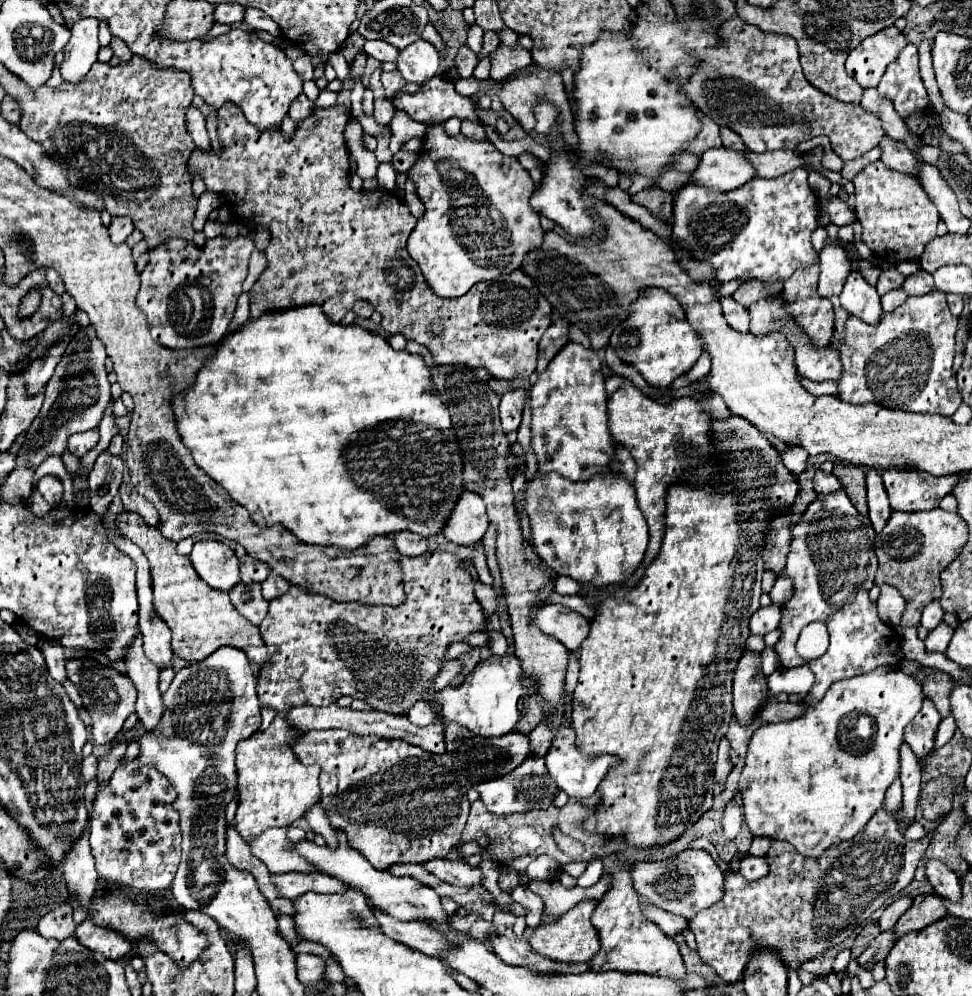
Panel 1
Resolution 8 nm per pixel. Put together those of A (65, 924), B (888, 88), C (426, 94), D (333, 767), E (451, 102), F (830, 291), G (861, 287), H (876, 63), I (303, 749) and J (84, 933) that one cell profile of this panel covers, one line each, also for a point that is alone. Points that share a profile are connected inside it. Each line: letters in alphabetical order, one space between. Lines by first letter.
A
B
C E
D I
F
G
H
J

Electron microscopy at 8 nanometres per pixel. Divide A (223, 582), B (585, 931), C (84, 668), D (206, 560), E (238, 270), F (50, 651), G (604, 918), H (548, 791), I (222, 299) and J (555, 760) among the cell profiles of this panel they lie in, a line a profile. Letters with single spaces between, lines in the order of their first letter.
A D
B
C
E I
F
G
H
J

